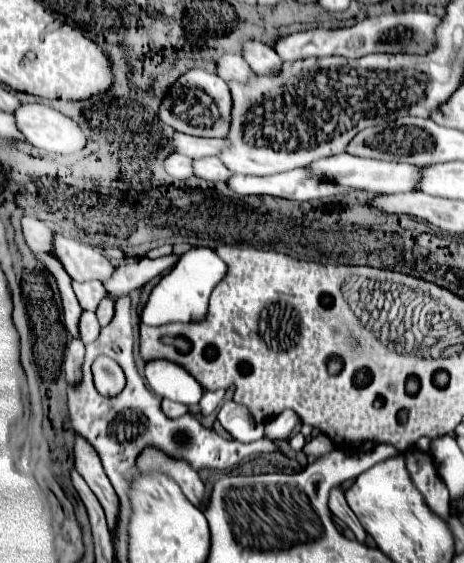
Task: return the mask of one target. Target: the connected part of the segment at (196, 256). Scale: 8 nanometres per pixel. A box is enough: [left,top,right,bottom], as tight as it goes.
[141,247,227,325]

